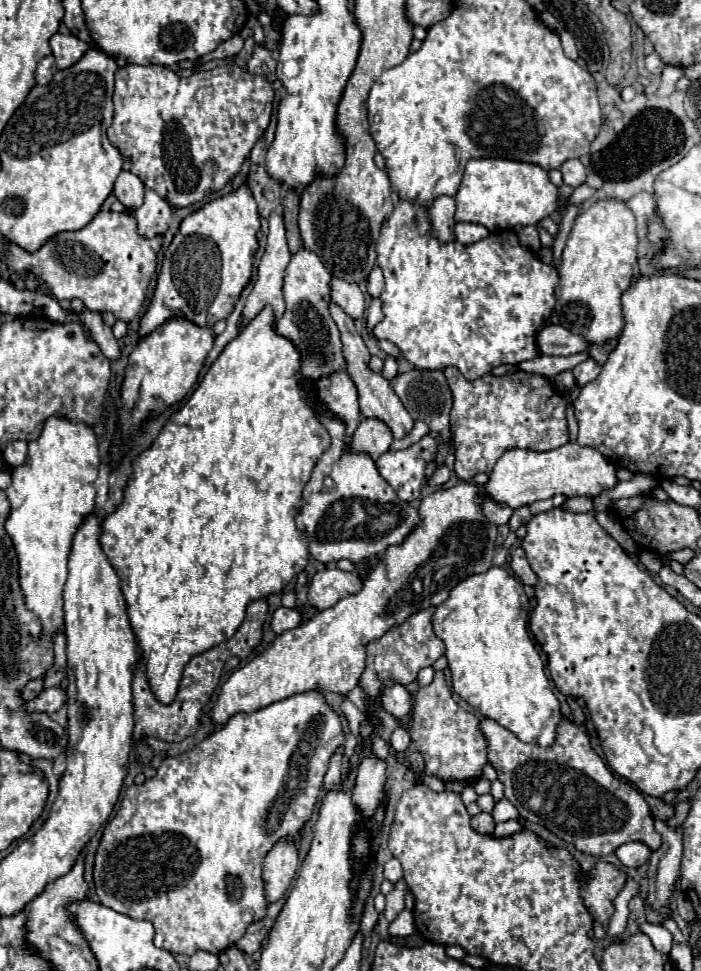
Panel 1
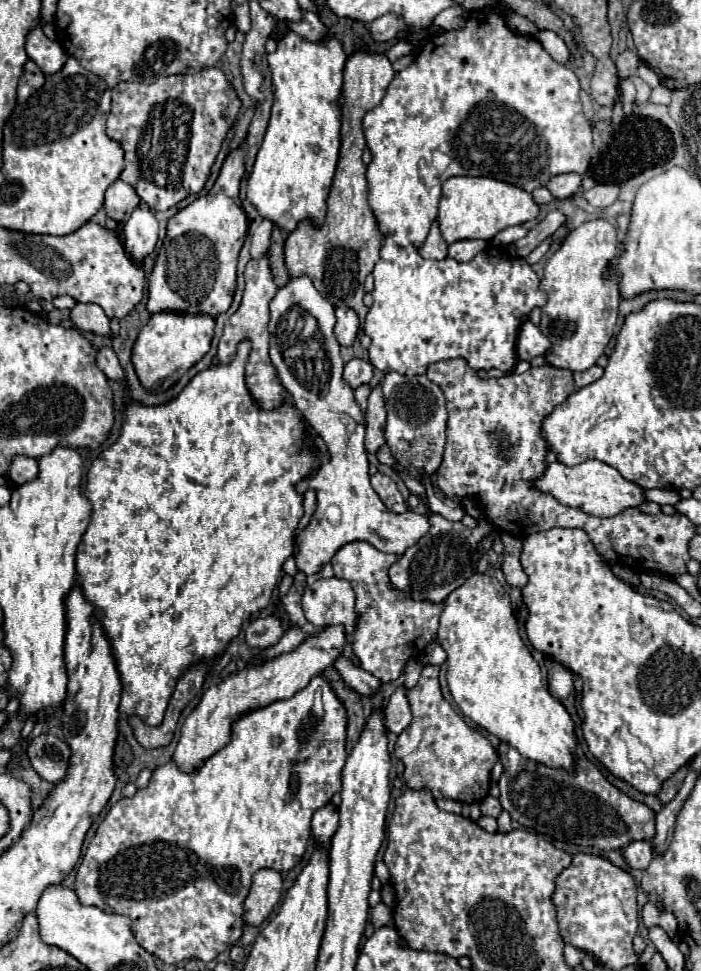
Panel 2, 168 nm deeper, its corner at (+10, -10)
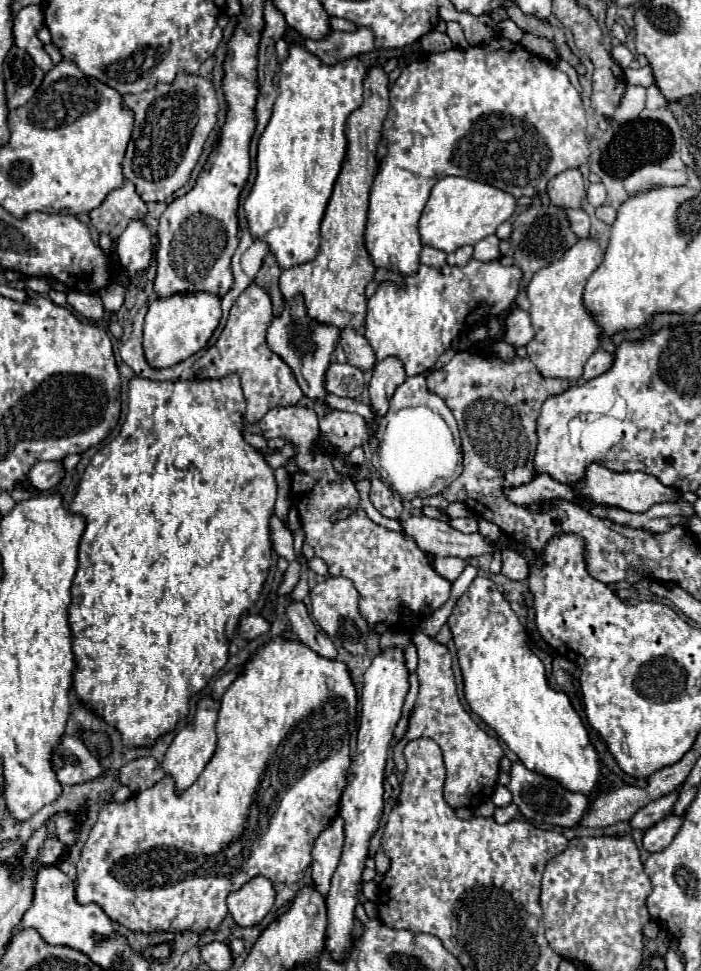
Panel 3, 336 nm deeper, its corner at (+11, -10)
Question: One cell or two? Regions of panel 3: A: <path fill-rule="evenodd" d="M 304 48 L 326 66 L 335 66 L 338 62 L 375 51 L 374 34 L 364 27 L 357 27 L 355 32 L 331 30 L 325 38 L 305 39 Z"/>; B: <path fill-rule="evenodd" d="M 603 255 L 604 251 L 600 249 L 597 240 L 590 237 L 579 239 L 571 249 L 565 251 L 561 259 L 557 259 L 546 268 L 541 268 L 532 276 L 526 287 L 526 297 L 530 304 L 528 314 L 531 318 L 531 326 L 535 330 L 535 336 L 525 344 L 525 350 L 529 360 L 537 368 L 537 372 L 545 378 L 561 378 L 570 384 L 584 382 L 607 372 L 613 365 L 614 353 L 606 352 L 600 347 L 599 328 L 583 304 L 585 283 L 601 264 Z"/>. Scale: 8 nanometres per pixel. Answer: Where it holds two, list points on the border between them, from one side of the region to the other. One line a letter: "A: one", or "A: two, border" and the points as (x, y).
A: one
B: two, border (599, 346), (584, 363), (581, 380)

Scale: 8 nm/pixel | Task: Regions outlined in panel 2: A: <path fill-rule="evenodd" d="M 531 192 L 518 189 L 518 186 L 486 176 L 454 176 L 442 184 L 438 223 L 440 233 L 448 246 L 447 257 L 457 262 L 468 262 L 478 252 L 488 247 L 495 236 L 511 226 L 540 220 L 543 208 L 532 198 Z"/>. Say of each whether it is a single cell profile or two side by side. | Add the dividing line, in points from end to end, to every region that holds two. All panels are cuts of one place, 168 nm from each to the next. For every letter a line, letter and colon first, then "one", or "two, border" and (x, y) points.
A: two, border (488, 243), (481, 238), (468, 238), (458, 239), (449, 245)

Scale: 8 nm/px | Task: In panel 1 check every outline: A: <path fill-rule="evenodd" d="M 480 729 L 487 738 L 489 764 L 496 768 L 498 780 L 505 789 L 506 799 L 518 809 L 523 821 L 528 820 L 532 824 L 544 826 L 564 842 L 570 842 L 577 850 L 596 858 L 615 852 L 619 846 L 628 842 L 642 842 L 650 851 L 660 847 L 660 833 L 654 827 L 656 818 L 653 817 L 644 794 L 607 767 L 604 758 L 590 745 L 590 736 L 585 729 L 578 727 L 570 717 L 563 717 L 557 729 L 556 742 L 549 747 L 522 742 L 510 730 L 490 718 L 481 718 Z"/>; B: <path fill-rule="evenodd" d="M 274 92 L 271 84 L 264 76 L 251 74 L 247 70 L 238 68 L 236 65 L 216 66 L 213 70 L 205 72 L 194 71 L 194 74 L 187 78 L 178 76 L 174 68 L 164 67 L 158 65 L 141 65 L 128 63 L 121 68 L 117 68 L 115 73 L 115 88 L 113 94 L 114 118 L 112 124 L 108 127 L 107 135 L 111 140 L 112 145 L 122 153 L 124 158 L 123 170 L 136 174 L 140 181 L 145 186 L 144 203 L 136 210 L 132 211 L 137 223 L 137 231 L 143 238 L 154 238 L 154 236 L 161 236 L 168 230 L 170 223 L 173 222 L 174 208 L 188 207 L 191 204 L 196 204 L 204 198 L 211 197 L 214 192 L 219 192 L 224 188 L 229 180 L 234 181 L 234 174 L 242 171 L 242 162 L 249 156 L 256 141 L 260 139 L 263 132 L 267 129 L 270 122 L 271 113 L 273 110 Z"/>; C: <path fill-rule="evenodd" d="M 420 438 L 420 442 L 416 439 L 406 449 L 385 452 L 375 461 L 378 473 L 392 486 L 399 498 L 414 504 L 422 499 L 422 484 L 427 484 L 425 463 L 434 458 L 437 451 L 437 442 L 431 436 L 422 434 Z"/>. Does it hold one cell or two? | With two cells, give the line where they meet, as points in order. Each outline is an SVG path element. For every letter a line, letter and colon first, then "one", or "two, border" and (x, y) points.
A: one
B: two, border (145, 189), (152, 188), (173, 208)
C: one

